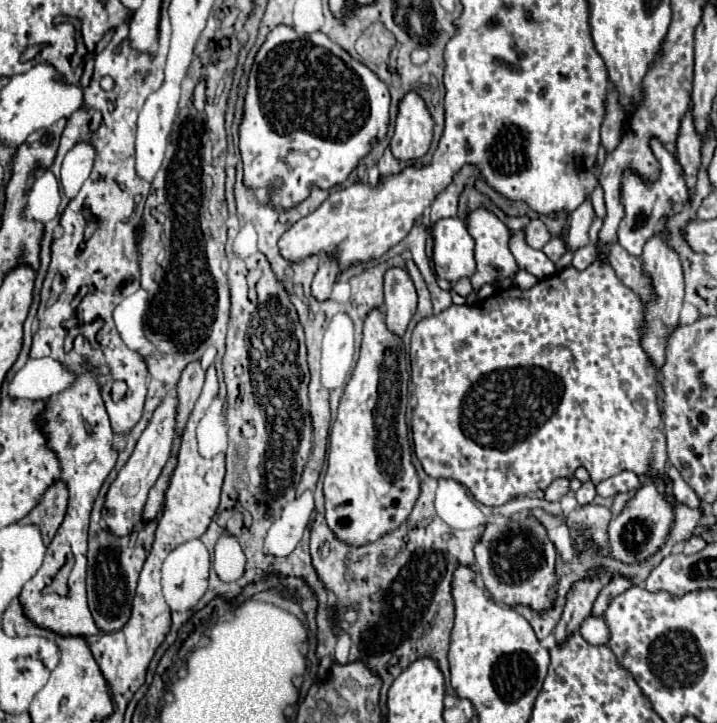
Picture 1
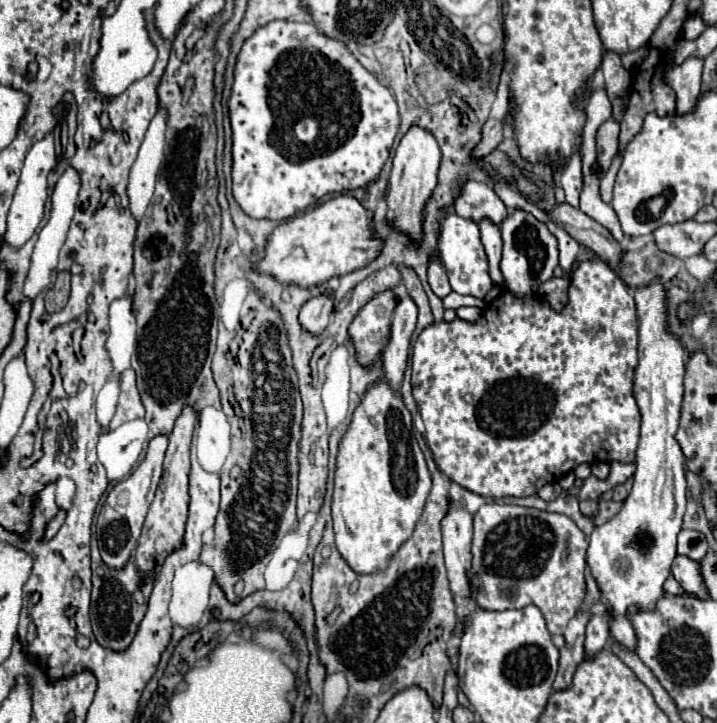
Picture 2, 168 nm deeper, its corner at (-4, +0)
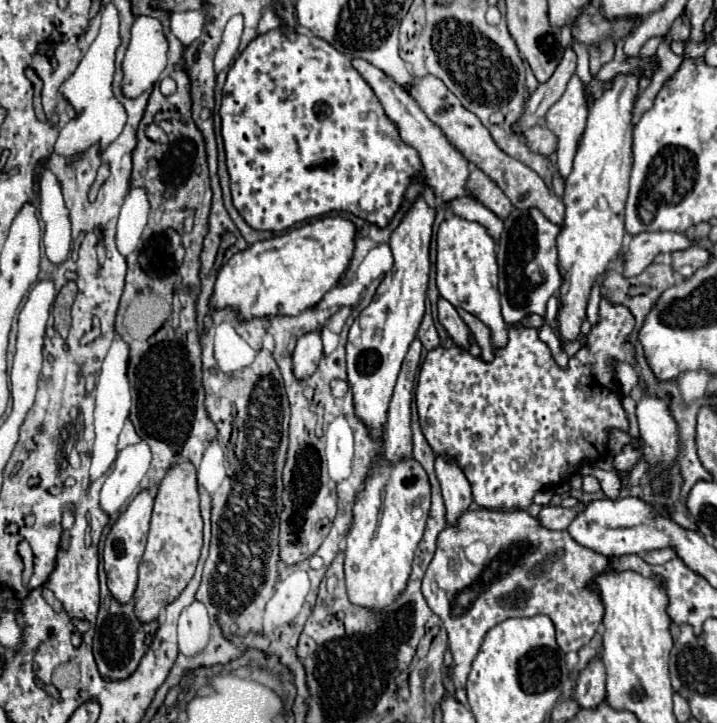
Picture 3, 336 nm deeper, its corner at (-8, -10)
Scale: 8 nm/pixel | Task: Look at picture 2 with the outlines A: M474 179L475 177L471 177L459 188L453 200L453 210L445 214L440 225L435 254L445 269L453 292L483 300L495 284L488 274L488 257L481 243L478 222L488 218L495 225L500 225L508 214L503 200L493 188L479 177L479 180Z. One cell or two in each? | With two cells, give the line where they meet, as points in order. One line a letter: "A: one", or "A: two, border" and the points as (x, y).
A: two, border (452, 210), (463, 217), (469, 217), (477, 223)

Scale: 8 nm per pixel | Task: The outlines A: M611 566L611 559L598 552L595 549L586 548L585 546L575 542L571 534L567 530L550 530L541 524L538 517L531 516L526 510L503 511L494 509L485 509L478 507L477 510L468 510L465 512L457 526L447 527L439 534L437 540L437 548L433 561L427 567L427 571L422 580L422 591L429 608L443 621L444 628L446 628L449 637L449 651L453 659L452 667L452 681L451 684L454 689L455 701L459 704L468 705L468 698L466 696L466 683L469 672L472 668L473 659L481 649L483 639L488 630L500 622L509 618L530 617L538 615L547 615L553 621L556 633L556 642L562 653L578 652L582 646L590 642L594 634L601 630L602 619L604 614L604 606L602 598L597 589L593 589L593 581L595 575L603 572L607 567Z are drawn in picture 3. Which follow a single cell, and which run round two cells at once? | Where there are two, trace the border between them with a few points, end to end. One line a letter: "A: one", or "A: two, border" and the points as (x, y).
A: one

